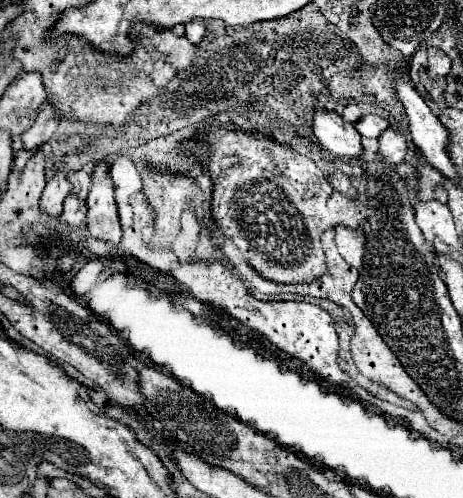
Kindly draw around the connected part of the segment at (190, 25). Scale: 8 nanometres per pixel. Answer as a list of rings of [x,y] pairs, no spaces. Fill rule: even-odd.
[[[193,20],[193,22],[187,22],[187,24],[185,24],[185,32],[187,32],[187,38],[189,38],[193,44],[199,44],[205,36],[206,26],[203,22]]]

